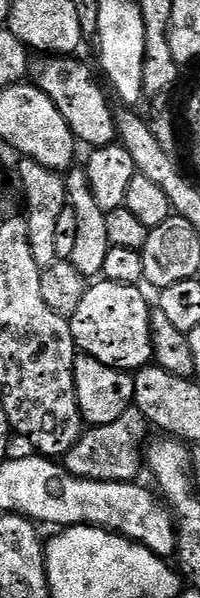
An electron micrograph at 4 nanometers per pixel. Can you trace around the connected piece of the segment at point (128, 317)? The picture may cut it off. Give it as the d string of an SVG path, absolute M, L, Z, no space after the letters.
M102 280L89 285L76 314L68 317L74 347L79 353L104 362L104 366L135 373L147 367L154 359L154 347L150 334L151 305L146 305L141 287L133 284L117 284Z

